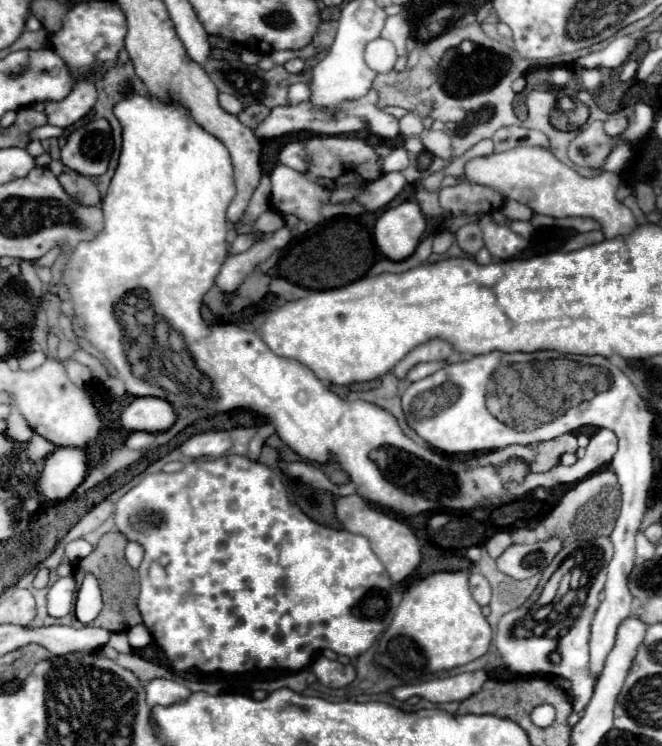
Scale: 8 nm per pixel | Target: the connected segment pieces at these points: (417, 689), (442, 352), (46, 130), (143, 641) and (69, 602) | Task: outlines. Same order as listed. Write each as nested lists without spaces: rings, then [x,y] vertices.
[[[478,670],[478,672],[466,672],[458,674],[452,678],[442,678],[442,680],[430,680],[430,682],[420,682],[420,684],[410,684],[410,686],[398,686],[390,690],[390,694],[396,700],[408,700],[410,696],[420,696],[430,702],[462,702],[468,696],[476,694],[482,684],[486,682],[488,674]]]
[[[430,340],[426,344],[416,346],[402,362],[398,362],[394,366],[392,372],[398,378],[404,378],[408,374],[408,370],[414,368],[416,364],[420,364],[420,362],[432,362],[432,360],[446,360],[450,354],[452,354],[452,346],[448,342],[444,342],[444,340]]]
[[[46,124],[46,126],[38,126],[38,128],[30,130],[28,138],[30,138],[30,140],[44,140],[44,138],[54,138],[54,136],[60,136],[60,134],[62,134],[62,130],[60,130],[60,128]]]
[[[138,624],[138,626],[134,626],[134,628],[128,630],[128,642],[130,642],[130,646],[134,650],[142,650],[142,648],[146,648],[152,642],[152,636],[144,628],[144,624]]]
[[[66,576],[60,578],[48,592],[48,614],[54,618],[62,618],[66,614],[70,614],[70,610],[74,608],[74,598],[76,598],[76,578],[74,576]]]

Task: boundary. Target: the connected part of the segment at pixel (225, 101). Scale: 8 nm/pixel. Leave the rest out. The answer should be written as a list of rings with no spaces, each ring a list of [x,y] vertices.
[[[220,94],[220,96],[218,96],[218,102],[220,102],[220,106],[222,106],[226,112],[230,112],[230,114],[238,114],[240,108],[244,108],[244,104],[242,104],[240,100],[236,100],[232,94]]]

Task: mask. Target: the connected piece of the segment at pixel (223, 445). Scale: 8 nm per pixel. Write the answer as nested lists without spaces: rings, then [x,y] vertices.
[[[202,432],[192,438],[188,438],[182,446],[180,452],[186,458],[224,458],[228,448],[232,446],[230,434],[228,432]]]

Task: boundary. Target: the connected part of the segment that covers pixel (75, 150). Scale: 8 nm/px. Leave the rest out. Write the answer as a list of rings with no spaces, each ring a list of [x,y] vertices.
[[[104,118],[74,130],[62,148],[62,162],[84,176],[102,176],[112,154],[112,128]]]

